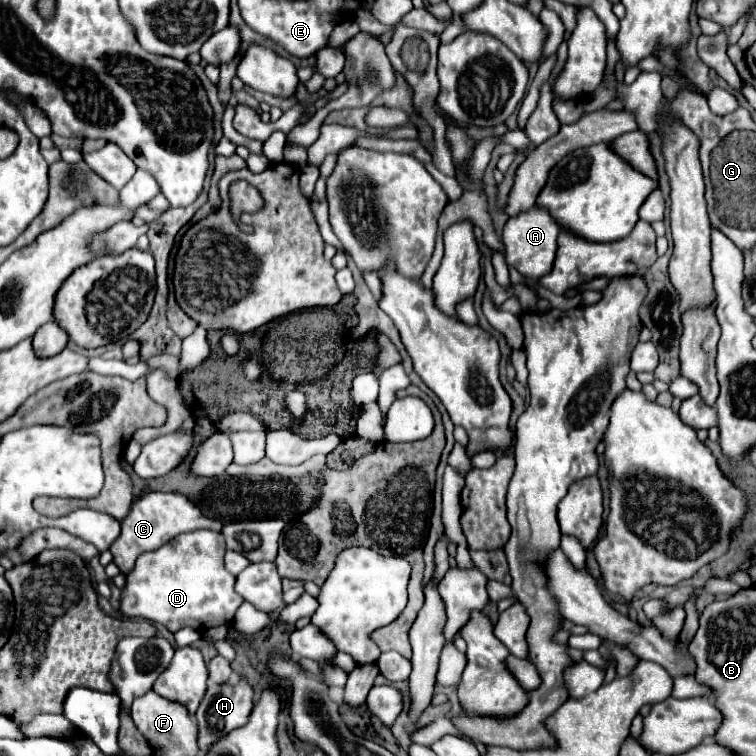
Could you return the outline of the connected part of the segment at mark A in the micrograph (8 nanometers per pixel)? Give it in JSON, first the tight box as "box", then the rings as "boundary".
{"box":[503,206,561,280],"boundary":[[[537,206],[515,218],[509,218],[505,224],[505,230],[503,230],[507,264],[513,266],[515,270],[519,270],[527,278],[533,278],[533,280],[543,278],[545,274],[549,274],[553,270],[559,232],[561,230],[559,230],[557,222],[545,210],[539,210]]]}

